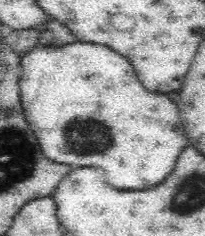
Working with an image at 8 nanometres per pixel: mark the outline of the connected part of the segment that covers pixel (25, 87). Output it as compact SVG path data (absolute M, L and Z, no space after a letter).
M74 43L55 49L37 46L23 56L20 63L23 76L19 81L21 106L48 159L72 167L102 167L106 181L114 189L124 191L154 187L174 171L178 155L188 145L178 109L166 95L148 93L136 79L128 59L94 43Z

